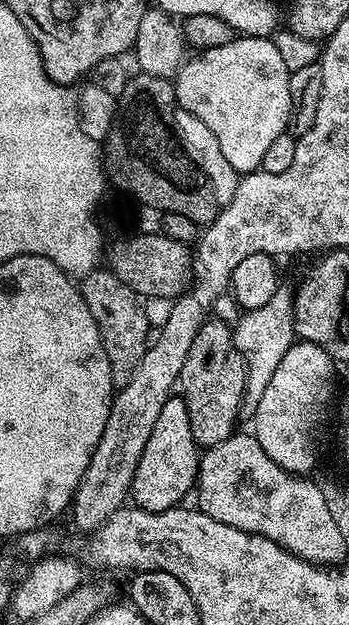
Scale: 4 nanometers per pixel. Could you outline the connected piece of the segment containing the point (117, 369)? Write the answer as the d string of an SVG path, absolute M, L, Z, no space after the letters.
M97 268L92 273L83 275L79 288L80 295L86 300L86 308L90 308L90 316L94 316L94 324L98 324L98 332L102 336L102 344L110 360L113 387L130 384L130 376L134 376L150 345L145 303L117 274L107 268Z

